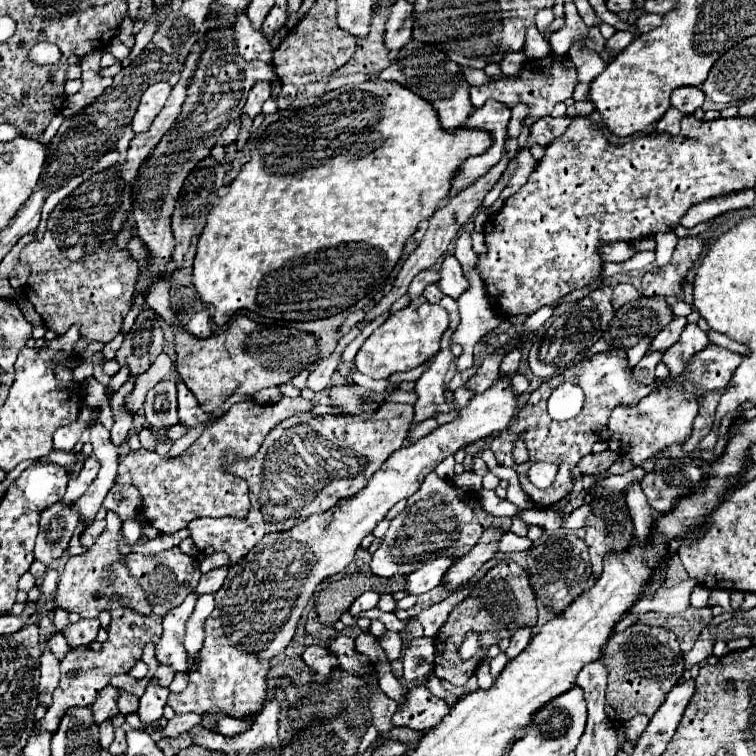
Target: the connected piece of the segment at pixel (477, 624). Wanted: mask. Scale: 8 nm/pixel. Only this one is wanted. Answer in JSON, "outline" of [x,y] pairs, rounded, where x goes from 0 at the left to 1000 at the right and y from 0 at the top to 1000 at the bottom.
{"outline":[[[664,741],[653,751],[643,757],[638,767],[632,767],[622,783],[619,791],[614,791],[595,812],[593,820],[585,825],[579,833],[574,852],[577,852],[577,876],[574,876],[574,892],[579,897],[595,897],[603,902],[603,907],[616,905],[616,899],[627,892],[632,873],[624,870],[619,876],[611,876],[606,870],[606,854],[614,844],[616,836],[627,833],[632,836],[635,852],[640,857],[648,857],[651,852],[661,849],[664,844],[677,844],[677,839],[688,831],[706,831],[712,817],[712,804],[709,804],[709,791],[706,783],[698,772],[698,759],[693,757],[690,749],[685,749],[677,741]]]}

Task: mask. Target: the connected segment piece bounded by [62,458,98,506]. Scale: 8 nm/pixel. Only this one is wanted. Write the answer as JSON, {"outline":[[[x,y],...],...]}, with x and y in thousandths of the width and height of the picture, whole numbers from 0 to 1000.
{"outline":[[[114,606],[108,622],[93,632],[93,638],[90,638],[90,648],[87,648],[85,659],[82,659],[82,664],[95,669],[95,667],[98,667],[98,664],[116,648],[119,638],[127,632],[127,624],[130,624],[130,611],[127,611],[124,606]]]}

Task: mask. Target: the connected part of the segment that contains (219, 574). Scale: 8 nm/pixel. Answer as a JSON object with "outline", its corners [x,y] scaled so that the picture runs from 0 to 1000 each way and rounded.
{"outline":[[[291,749],[291,751],[283,751],[283,754],[272,757],[272,759],[267,759],[267,765],[265,765],[265,770],[262,770],[257,783],[262,783],[262,786],[286,783],[294,775],[294,770],[296,770],[299,757],[302,757],[302,749]]]}

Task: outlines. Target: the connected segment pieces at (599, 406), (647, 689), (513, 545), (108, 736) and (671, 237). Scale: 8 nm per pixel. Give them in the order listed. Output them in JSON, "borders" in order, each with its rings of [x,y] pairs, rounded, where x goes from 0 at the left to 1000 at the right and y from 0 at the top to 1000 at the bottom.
{"borders":[[[[812,463],[812,466],[796,466],[796,468],[786,468],[780,476],[770,476],[770,479],[762,479],[757,487],[746,489],[741,497],[735,500],[751,500],[757,503],[757,508],[765,508],[770,511],[772,521],[775,521],[775,532],[772,532],[772,540],[770,545],[757,553],[757,556],[749,556],[749,558],[735,558],[735,556],[728,556],[725,548],[722,548],[722,529],[725,524],[720,524],[720,513],[712,513],[701,521],[698,532],[688,540],[688,545],[683,548],[680,558],[667,569],[661,571],[651,587],[648,587],[648,595],[656,601],[656,608],[659,614],[664,616],[677,616],[680,619],[680,608],[677,608],[677,585],[680,585],[680,574],[696,569],[696,587],[698,587],[698,601],[701,601],[701,611],[735,611],[741,608],[741,619],[738,619],[738,627],[735,627],[735,635],[730,638],[728,646],[722,648],[712,648],[709,643],[701,640],[698,635],[698,614],[693,616],[683,616],[683,624],[685,624],[685,632],[688,632],[688,643],[690,648],[698,653],[698,659],[706,664],[709,672],[725,672],[730,669],[733,664],[738,664],[743,656],[749,656],[759,638],[754,632],[754,619],[775,601],[783,598],[783,587],[791,585],[791,582],[804,582],[807,574],[804,574],[804,566],[802,566],[802,558],[804,558],[804,550],[807,550],[807,542],[817,534],[844,534],[847,526],[852,526],[854,521],[860,521],[862,516],[868,516],[868,508],[860,508],[860,511],[849,511],[844,508],[839,500],[836,500],[836,489],[831,487],[828,481],[828,466],[825,463]]],[[[836,825],[825,836],[812,839],[799,854],[799,878],[804,884],[802,944],[810,955],[828,955],[841,944],[862,947],[881,918],[905,892],[905,870],[892,836],[868,828]]],[[[669,704],[661,712],[659,728],[661,730],[690,730],[690,728],[698,728],[698,712],[690,712],[690,709],[683,709],[677,704]]],[[[138,952],[138,958],[132,958],[132,984],[135,984],[135,989],[143,989],[148,979],[151,979],[148,952]]],[[[878,307],[878,310],[868,310],[865,317],[868,317],[868,347],[865,349],[878,352],[894,328],[897,312],[892,307]]]]}

